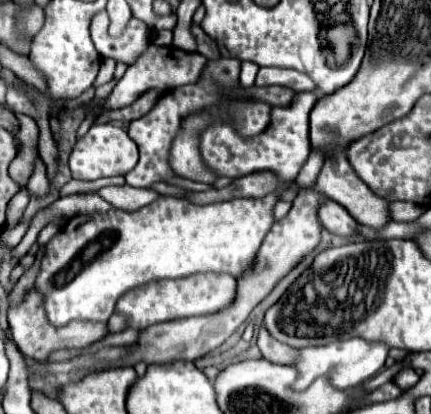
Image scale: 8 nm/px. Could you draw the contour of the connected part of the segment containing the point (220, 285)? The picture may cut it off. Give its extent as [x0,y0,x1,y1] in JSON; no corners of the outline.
[115,272,237,328]

